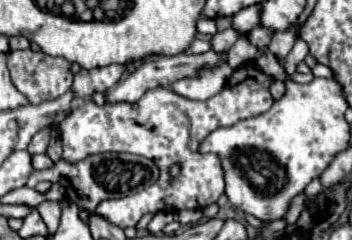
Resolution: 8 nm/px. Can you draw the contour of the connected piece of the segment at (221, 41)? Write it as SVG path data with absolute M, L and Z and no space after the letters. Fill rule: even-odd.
M228 28L228 30L224 30L224 32L216 32L216 34L212 36L212 40L210 40L212 50L218 52L218 54L226 54L240 36L244 36L244 34L236 32L234 28Z

